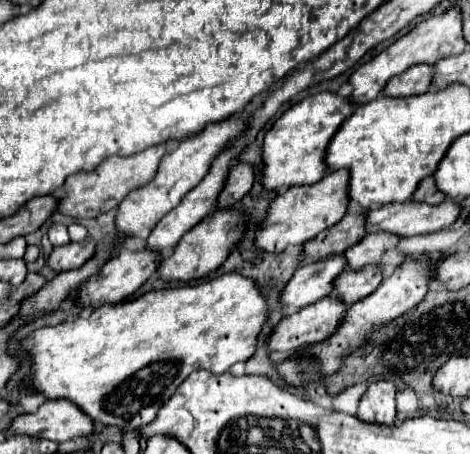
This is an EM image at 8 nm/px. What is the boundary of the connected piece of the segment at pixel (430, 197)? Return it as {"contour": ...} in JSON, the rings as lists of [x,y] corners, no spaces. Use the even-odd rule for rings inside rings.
{"contour":[[[426,177],[414,193],[414,201],[424,201],[424,203],[430,203],[430,205],[438,205],[444,199],[446,199],[446,195],[442,195],[442,191],[438,191],[434,177]]]}

